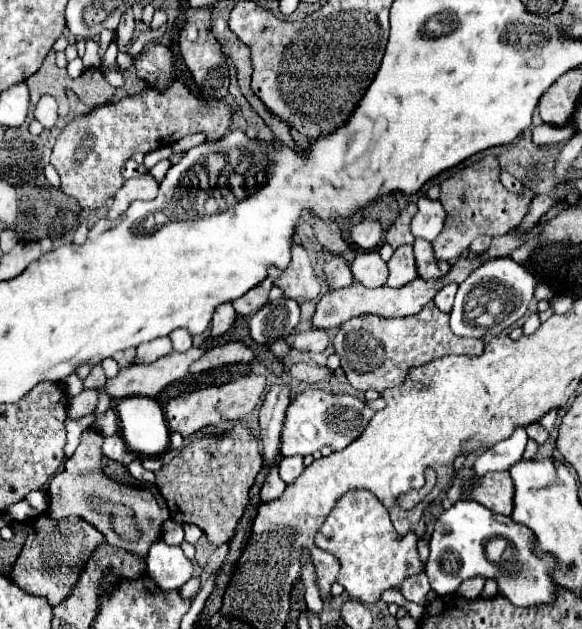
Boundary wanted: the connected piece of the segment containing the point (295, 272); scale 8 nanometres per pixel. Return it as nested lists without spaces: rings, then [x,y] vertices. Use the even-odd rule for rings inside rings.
[[[292,243],[292,261],[286,269],[268,267],[274,285],[284,289],[284,295],[296,301],[316,299],[320,295],[320,279],[314,275],[308,253],[302,245]]]

